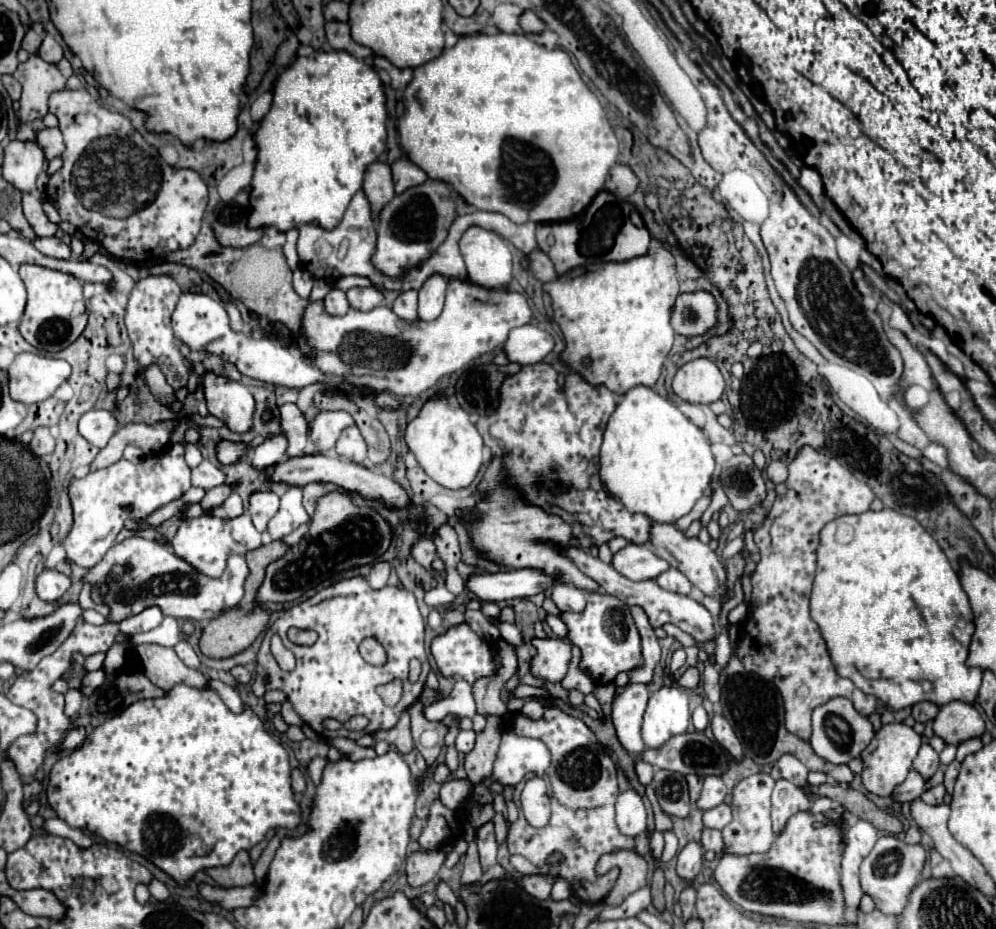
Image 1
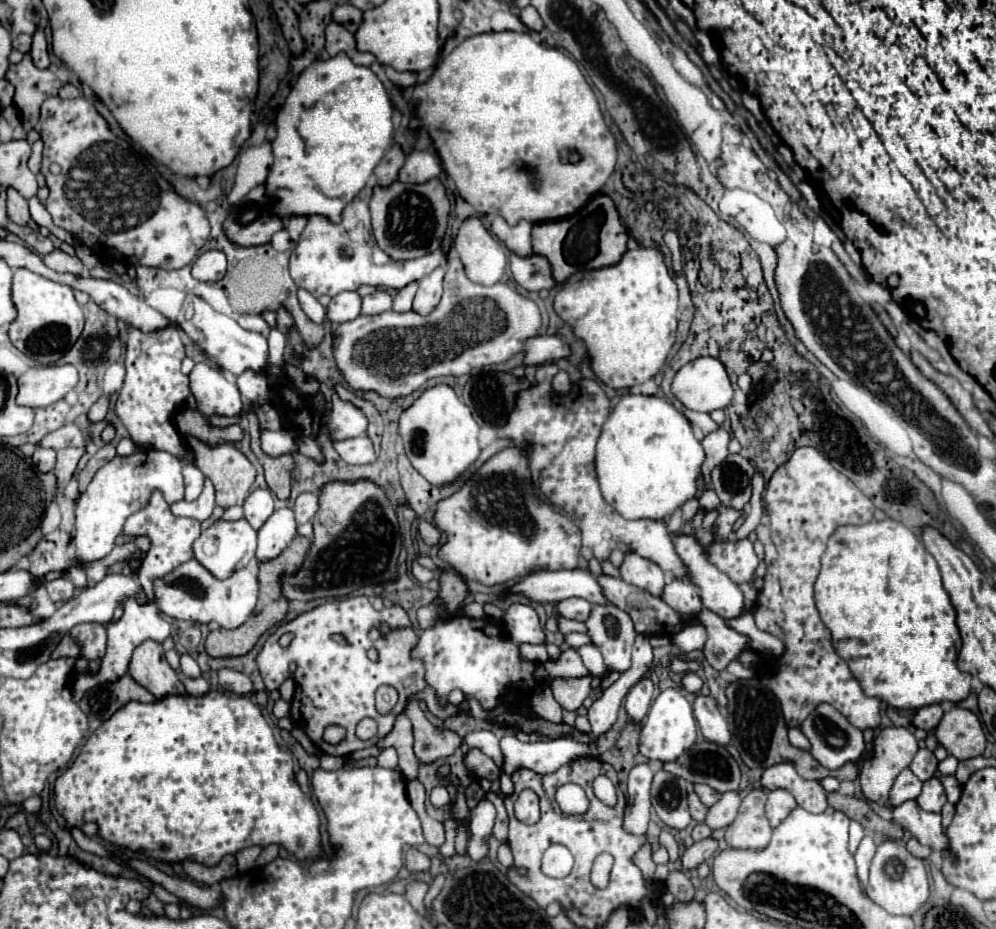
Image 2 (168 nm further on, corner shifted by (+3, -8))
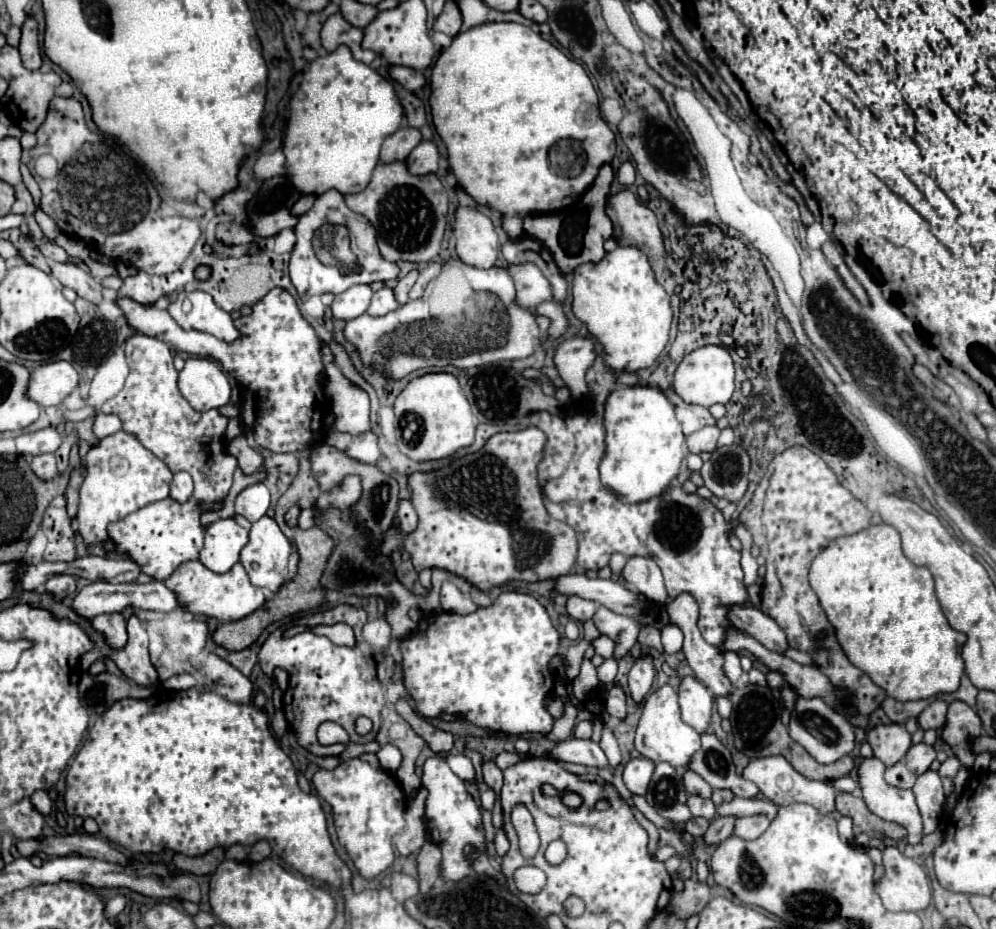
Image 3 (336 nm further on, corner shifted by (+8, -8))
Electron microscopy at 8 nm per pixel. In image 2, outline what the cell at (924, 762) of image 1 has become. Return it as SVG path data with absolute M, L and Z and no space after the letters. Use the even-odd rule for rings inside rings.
M919 749L917 755L913 757L913 763L909 765L909 769L915 773L915 777L919 781L927 781L933 777L933 773L937 771L937 759L933 755L933 751L929 749Z

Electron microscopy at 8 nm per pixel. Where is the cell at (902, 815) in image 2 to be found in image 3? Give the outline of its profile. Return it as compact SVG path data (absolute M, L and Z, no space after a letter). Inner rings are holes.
M876 757L862 759L862 763L858 765L858 783L862 789L862 797L874 815L902 825L908 831L908 843L916 845L922 839L922 817L920 817L920 811L916 807L914 793L910 789L900 789L900 787L888 785L884 781L884 763L880 759L876 759Z

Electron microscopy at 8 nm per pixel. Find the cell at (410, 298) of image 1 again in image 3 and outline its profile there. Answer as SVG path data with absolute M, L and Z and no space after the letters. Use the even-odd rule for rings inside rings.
M410 271L406 277L400 277L398 285L394 287L394 295L396 295L398 303L406 303L408 301L408 293L410 293L412 285L416 283L416 279L418 279L418 271Z

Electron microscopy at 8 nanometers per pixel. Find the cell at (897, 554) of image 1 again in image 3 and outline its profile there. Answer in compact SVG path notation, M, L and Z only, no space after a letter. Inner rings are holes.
M880 523L856 535L832 541L814 559L808 579L832 627L836 629L836 637L848 659L858 669L868 673L872 681L886 691L886 695L898 701L912 701L930 699L938 693L952 693L960 687L960 677L964 673L964 661L960 653L962 645L966 643L966 635L950 627L936 599L932 573L904 557L900 533L894 527Z

